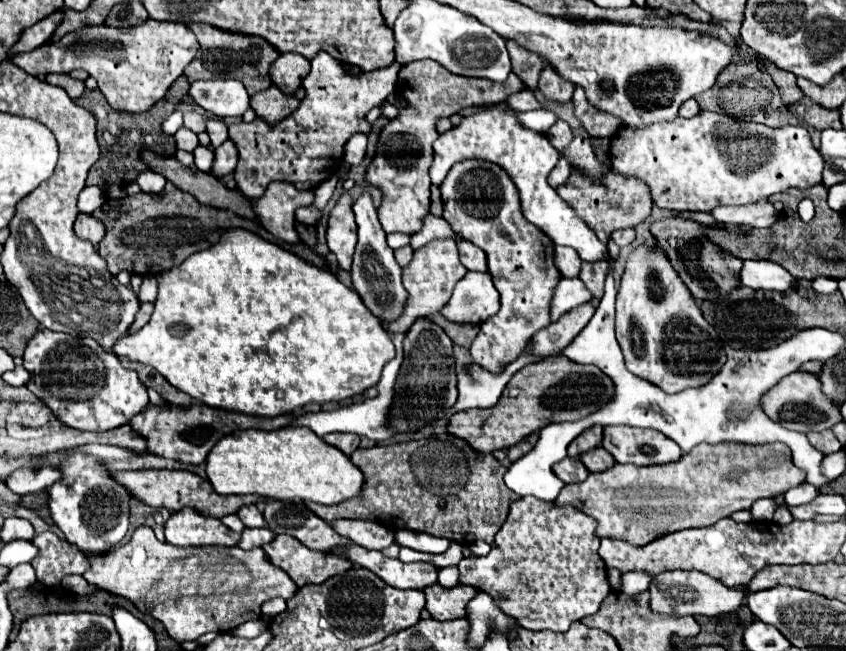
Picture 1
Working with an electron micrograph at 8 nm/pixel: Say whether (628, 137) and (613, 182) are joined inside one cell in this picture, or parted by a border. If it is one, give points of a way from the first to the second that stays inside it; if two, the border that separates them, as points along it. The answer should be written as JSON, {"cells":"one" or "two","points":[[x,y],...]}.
{"cells":"two","points":[[609,168],[615,169],[626,177],[637,177],[645,181],[646,185],[650,188],[654,204]]}

